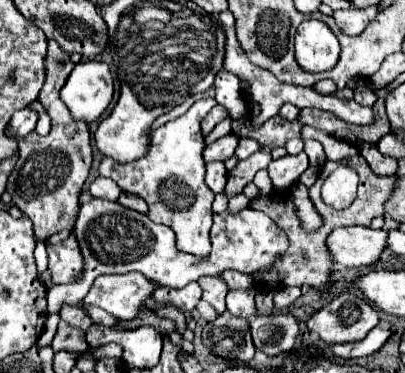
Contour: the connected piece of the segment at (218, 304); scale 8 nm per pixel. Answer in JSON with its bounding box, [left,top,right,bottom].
[198,276,228,314]

